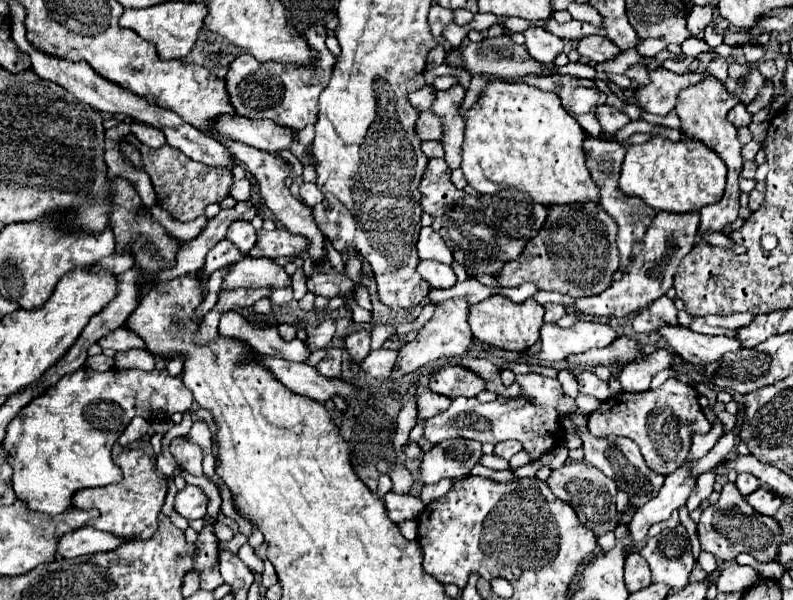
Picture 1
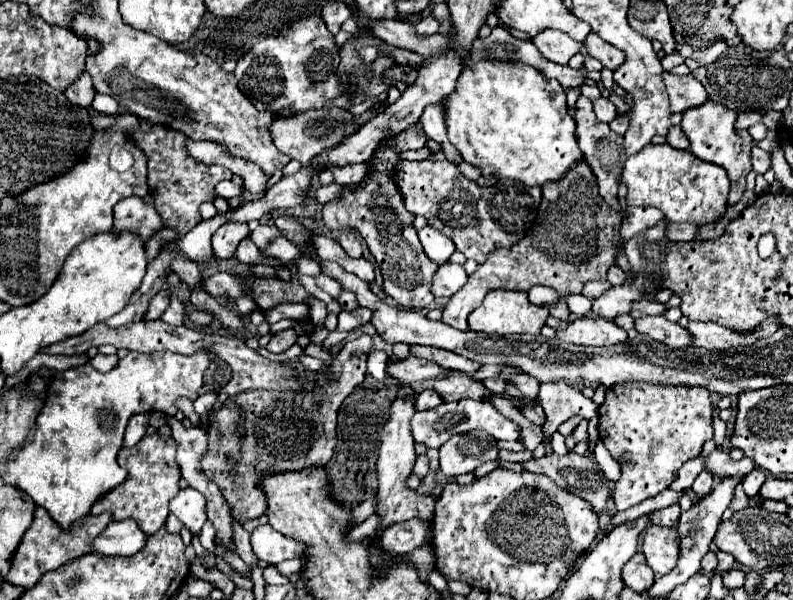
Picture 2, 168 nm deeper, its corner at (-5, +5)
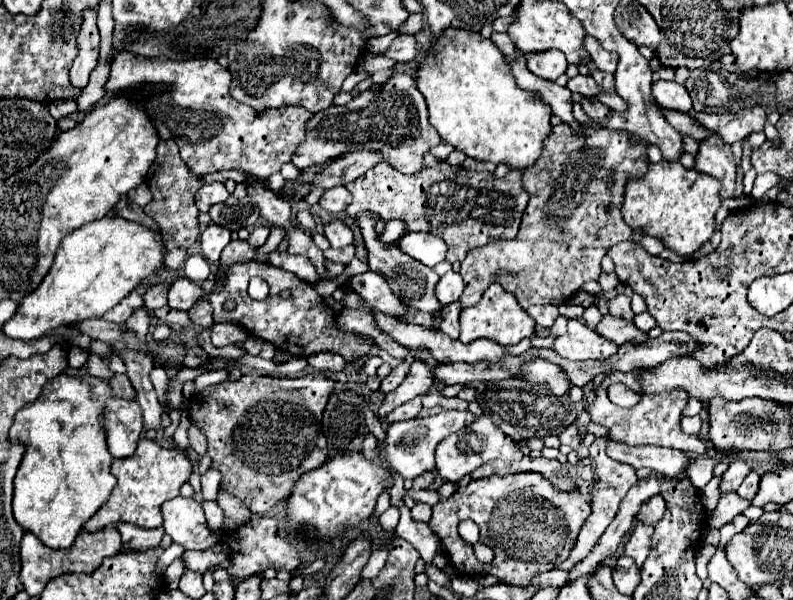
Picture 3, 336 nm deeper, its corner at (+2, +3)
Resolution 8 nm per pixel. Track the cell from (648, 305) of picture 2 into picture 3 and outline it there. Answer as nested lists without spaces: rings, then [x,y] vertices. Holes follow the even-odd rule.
[[[616,295],[614,299],[608,301],[608,313],[614,317],[622,317],[622,319],[632,319],[634,313],[630,309],[630,297],[628,295]]]

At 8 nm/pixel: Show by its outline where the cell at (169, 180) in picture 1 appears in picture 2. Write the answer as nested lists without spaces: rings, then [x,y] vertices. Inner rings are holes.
[[[153,127],[149,133],[137,129],[131,133],[131,139],[149,159],[149,195],[155,199],[157,213],[167,227],[177,227],[179,237],[183,237],[201,221],[199,205],[213,201],[217,197],[215,185],[223,179],[231,179],[233,173],[219,165],[195,161],[185,149],[185,135],[171,127]]]

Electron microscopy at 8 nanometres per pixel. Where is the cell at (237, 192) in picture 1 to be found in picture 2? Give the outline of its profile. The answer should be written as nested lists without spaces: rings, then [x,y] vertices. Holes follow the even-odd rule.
[[[221,181],[221,183],[215,187],[215,191],[217,191],[219,197],[229,199],[229,197],[237,197],[237,195],[241,195],[241,193],[243,193],[243,187],[237,185],[237,183],[233,183],[233,181]]]

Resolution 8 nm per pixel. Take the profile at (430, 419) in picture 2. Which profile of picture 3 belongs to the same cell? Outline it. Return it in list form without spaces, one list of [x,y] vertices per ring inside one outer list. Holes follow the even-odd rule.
[[[444,411],[426,419],[400,421],[396,425],[388,425],[384,443],[376,445],[372,459],[368,459],[362,451],[344,451],[304,473],[286,499],[286,537],[292,535],[306,547],[332,543],[336,537],[342,537],[344,531],[372,517],[380,493],[392,487],[394,473],[402,479],[416,479],[426,471],[434,471],[436,445],[444,437],[460,431],[468,425],[468,421],[474,421],[474,415],[468,411]]]

